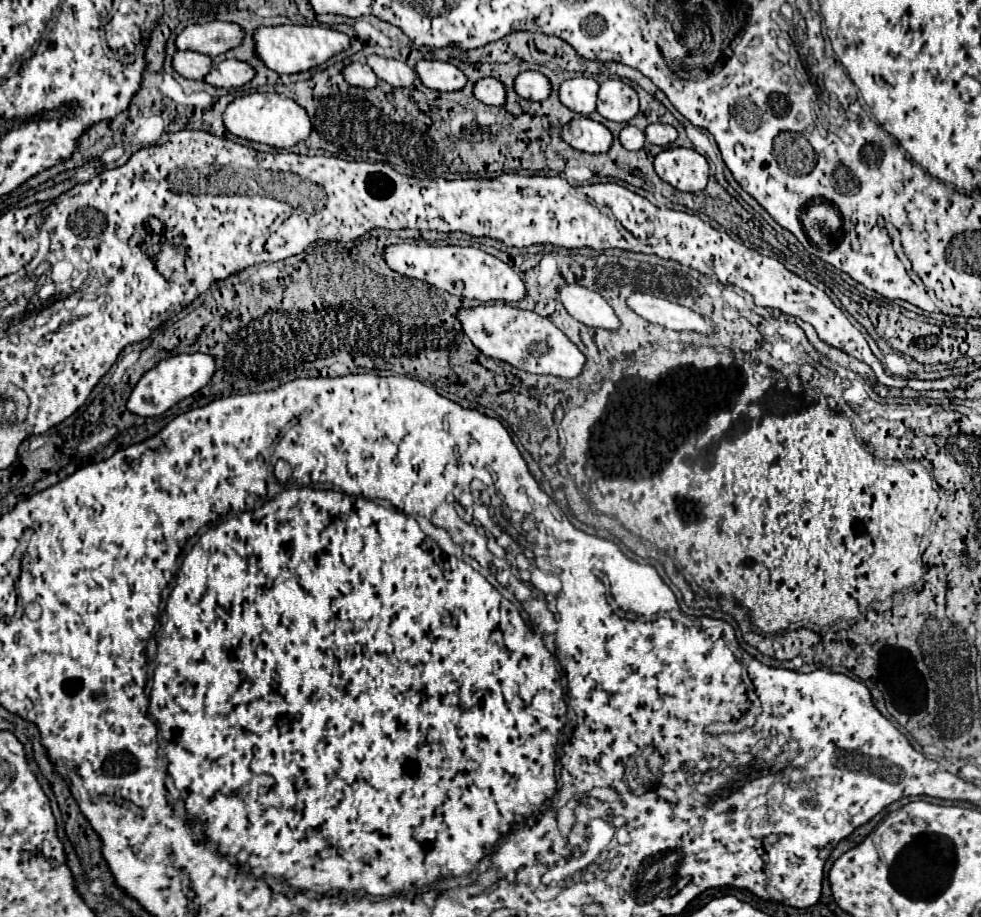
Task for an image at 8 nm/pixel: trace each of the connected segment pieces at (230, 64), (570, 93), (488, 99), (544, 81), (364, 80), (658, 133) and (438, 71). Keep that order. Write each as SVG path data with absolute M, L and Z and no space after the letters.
M227 59L209 71L205 81L215 87L231 89L231 87L243 87L253 77L255 77L255 69L251 69L251 65L237 59Z
M575 77L575 79L567 79L561 89L559 89L559 97L561 103L565 107L569 107L575 113L581 115L591 115L595 111L595 103L597 103L597 91L599 91L599 83L591 77Z
M481 79L475 83L475 97L485 105L503 105L505 103L505 87L497 79Z
M523 71L515 79L515 91L531 101L545 101L551 93L551 81L539 71Z
M351 63L343 69L343 75L345 75L345 81L349 85L365 87L365 89L373 89L379 81L377 75L373 73L373 69L367 63Z
M653 123L653 125L649 125L645 129L645 135L647 135L647 141L649 143L661 145L661 147L673 143L679 137L677 129L673 125L665 125L665 123Z
M419 61L415 71L425 87L435 91L461 91L467 85L467 77L455 65L445 61Z

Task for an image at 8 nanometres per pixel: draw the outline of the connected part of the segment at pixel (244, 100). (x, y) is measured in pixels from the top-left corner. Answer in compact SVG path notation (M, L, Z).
M251 93L237 97L223 113L225 127L243 139L267 143L277 149L289 149L311 135L311 119L307 111L293 99L281 97L277 93Z

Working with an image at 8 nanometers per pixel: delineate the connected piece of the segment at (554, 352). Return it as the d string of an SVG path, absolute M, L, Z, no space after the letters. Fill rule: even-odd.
M505 303L479 305L475 309L459 309L457 319L463 325L463 331L469 335L473 345L483 351L487 357L511 363L517 369L537 375L555 375L565 379L575 379L585 367L585 355L571 343L561 329L557 329L545 317L509 307Z

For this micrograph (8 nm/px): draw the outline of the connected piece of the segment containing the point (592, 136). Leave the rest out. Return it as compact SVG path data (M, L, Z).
M577 117L563 127L563 139L579 151L607 153L611 147L613 135L605 125L589 117Z

